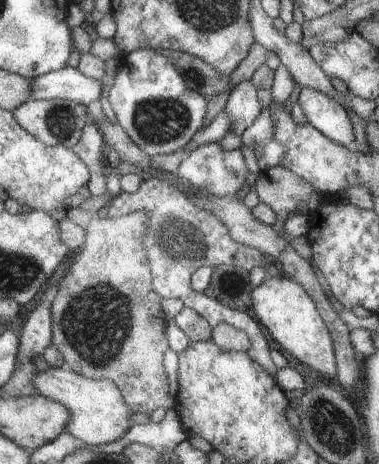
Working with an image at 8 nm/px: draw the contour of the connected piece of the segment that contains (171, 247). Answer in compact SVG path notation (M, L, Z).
M156 177L145 178L134 194L122 192L114 196L109 204L108 216L121 217L136 211L146 211L149 216L144 244L154 274L155 291L164 298L180 298L184 307L206 318L212 328L226 323L246 333L251 340L251 349L248 351L250 356L274 376L279 368L272 361L272 347L258 328L255 318L250 313L224 306L215 298L196 292L191 287L191 280L199 268L228 265L250 271L254 266L262 267L265 261L274 268L275 258L272 255L264 256L260 249L237 242L219 217L199 209L187 199L182 190Z

